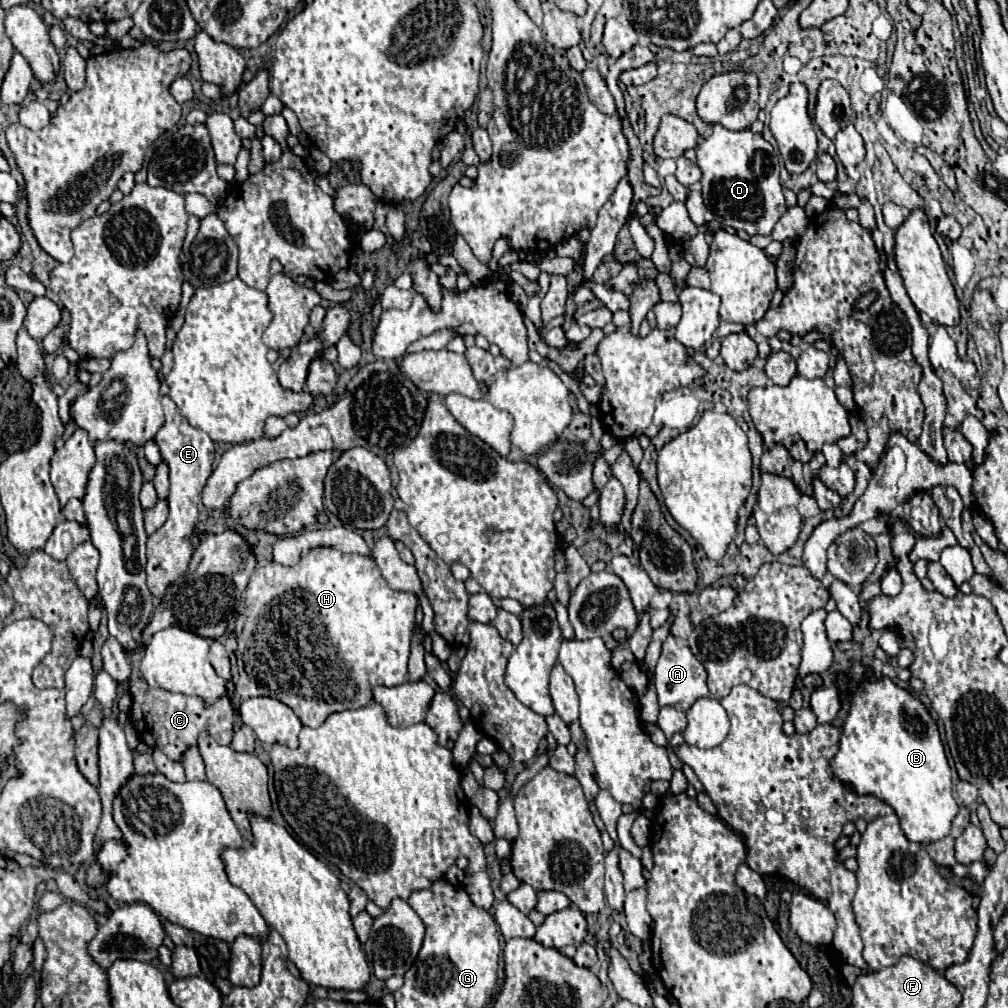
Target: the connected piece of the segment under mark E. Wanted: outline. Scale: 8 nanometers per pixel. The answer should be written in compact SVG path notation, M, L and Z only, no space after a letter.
M163 396L163 410L165 410L165 424L157 432L155 442L161 450L163 462L169 468L169 482L171 482L167 498L169 516L167 522L147 540L147 568L145 568L147 586L151 594L157 598L163 598L167 584L171 584L171 580L177 580L187 570L189 560L193 556L193 544L189 542L189 538L195 534L201 488L213 470L213 450L215 450L213 440L207 436L207 432L193 428L169 396Z

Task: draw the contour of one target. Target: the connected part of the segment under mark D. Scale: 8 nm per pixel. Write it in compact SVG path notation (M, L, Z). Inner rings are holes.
M715 124L713 134L697 146L697 164L703 172L701 192L705 206L723 226L743 230L749 236L769 236L773 226L787 212L783 186L779 182L779 156L761 134L753 134L751 130L731 132Z

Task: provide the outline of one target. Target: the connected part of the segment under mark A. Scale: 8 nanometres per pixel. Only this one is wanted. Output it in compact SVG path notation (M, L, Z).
M669 634L663 642L663 650L661 650L661 658L655 666L655 688L657 688L657 698L659 698L659 706L671 706L675 710L683 710L687 712L695 700L709 696L707 690L707 670L703 668L703 664L693 656L689 646L679 646L677 638L673 634Z

